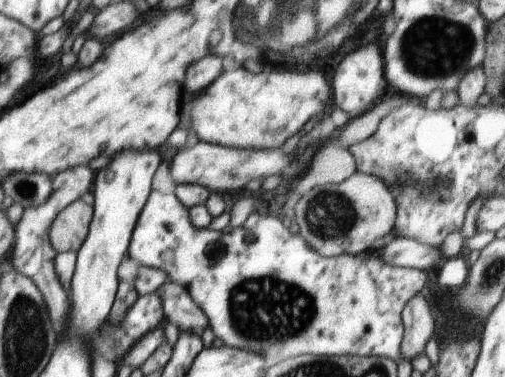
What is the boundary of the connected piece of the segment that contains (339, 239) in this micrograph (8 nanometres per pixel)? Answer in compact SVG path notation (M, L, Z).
M354 172L350 177L343 179L340 183L328 183L317 185L310 188L310 191L300 195L294 205L294 221L298 226L298 235L305 238L306 243L316 251L316 253L326 253L330 255L360 255L372 248L372 243L386 233L390 233L396 220L397 205L394 205L394 199L390 191L384 187L380 179L374 175L364 175L364 173Z

